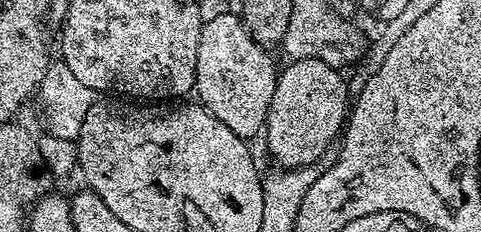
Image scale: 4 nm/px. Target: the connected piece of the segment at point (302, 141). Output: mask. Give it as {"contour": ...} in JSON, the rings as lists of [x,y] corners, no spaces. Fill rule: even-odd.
{"contour":[[[322,59],[289,60],[288,66],[278,73],[274,99],[268,108],[266,134],[268,133],[268,149],[274,160],[282,163],[285,168],[312,167],[316,160],[328,149],[332,140],[341,136],[350,112],[350,89],[346,84],[341,70],[334,65],[328,65]]]}

